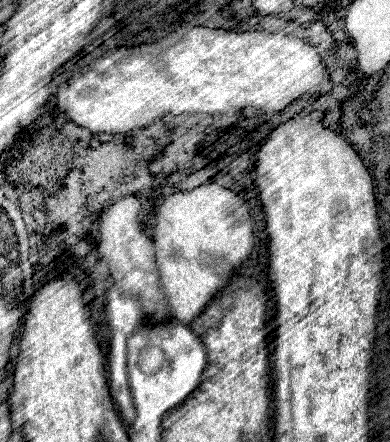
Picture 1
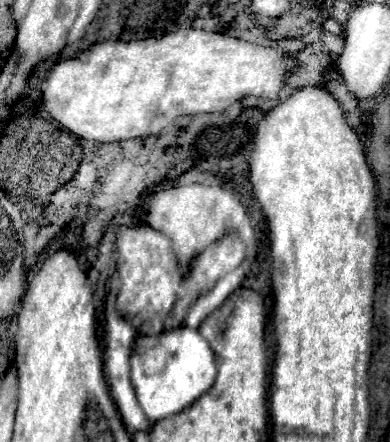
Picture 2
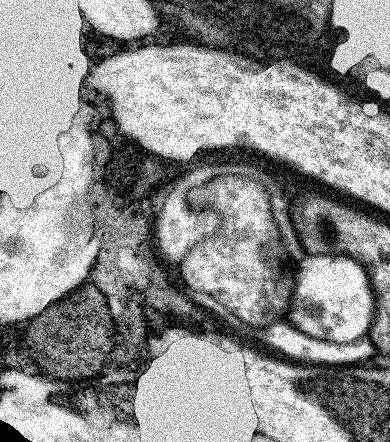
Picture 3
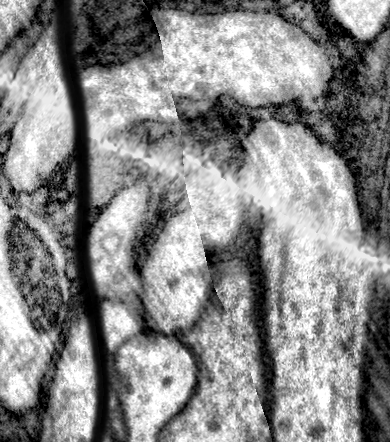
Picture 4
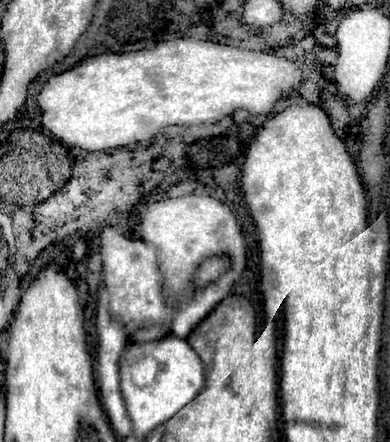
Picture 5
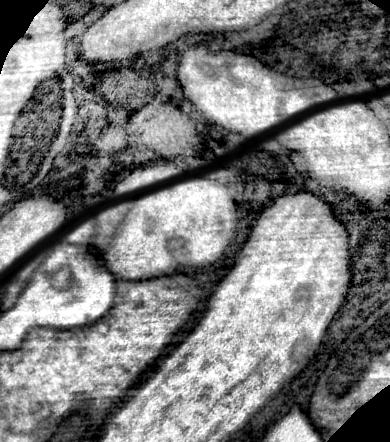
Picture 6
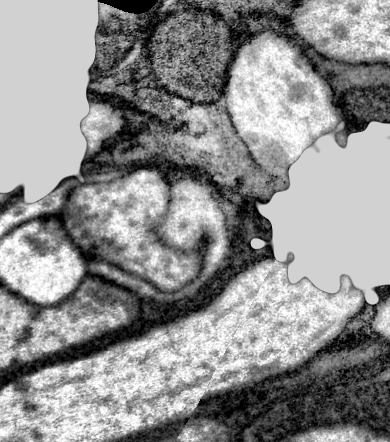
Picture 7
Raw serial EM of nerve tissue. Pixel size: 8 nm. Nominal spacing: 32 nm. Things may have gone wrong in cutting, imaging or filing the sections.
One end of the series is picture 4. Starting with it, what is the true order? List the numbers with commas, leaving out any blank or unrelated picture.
4, 6, 1, 5, 2, 7, 3

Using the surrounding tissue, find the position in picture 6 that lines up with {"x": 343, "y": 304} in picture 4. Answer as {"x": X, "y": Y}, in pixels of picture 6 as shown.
{"x": 247, "y": 384}

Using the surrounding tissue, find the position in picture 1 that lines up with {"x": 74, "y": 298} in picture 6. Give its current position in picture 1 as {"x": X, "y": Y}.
{"x": 170, "y": 366}

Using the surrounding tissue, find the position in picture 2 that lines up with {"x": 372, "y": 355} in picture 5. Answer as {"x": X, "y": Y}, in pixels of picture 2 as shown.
{"x": 363, "y": 365}

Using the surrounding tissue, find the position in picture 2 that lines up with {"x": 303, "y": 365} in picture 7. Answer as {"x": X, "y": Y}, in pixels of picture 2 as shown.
{"x": 374, "y": 180}

